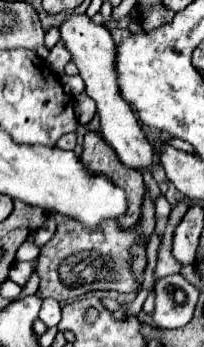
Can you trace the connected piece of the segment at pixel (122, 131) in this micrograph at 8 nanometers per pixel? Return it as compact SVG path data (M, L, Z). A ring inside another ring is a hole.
M71 16L61 24L61 38L65 42L65 48L71 52L73 62L79 68L79 76L85 83L85 92L97 102L97 112L101 116L101 134L107 140L107 144L113 146L121 162L125 162L129 168L151 168L153 158L153 146L145 138L143 128L139 126L131 104L121 96L119 82L117 82L117 56L115 56L115 42L105 26L93 24L91 18L83 16Z

